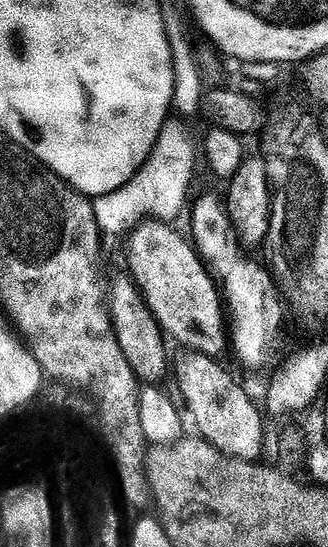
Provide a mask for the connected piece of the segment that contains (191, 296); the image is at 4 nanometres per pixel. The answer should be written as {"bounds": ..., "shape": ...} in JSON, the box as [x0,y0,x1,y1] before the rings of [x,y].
{"bounds":[129,220,226,350],"shape":[[[155,220],[140,223],[129,237],[130,266],[135,274],[133,281],[151,303],[171,339],[192,350],[188,338],[192,338],[200,326],[216,326],[216,320],[218,326],[226,326],[226,314],[211,276],[198,259],[195,245],[174,228],[169,223]]]}

